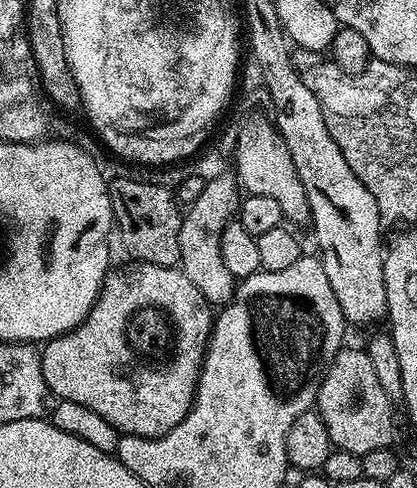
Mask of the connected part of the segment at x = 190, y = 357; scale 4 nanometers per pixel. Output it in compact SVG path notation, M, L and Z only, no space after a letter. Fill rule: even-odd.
M132 262L129 265L129 268L120 268L117 272L116 269L109 271L108 275L104 277L104 285L100 287L100 293L96 295L94 306L77 328L71 328L68 332L55 336L43 345L40 352L40 365L42 374L46 378L46 386L53 397L79 402L81 406L90 406L90 410L102 414L102 418L106 418L106 422L110 422L110 426L114 426L117 432L125 436L155 438L174 430L174 426L178 426L178 422L182 422L182 418L186 418L186 414L193 406L196 399L196 384L200 381L200 367L204 364L204 352L208 349L208 337L212 335L214 308L198 290L198 286L194 286L194 282L190 282L190 278L186 278L186 274L181 272L179 267L167 268L143 262ZM128 364L134 371L139 372L138 376L128 376Z

